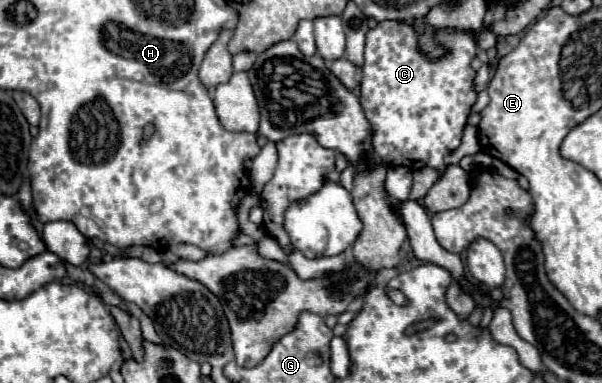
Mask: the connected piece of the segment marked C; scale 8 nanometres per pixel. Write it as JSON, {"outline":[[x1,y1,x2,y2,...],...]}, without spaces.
{"outline":[[394,20,378,22,378,26,366,34,366,62,362,66,364,76,360,84,362,86,360,104,372,128,370,142,374,154,386,166,406,166,410,170,420,170,424,166,430,166,438,172,444,172,446,170,444,156,460,146,466,118,472,110,472,104,476,102,476,92,474,92,476,72,472,70,470,62,476,56,477,45,468,34,462,34,454,28,434,30,434,38,458,38,458,52,452,50,444,58,430,60,424,52,418,50,418,30,410,24]]}

